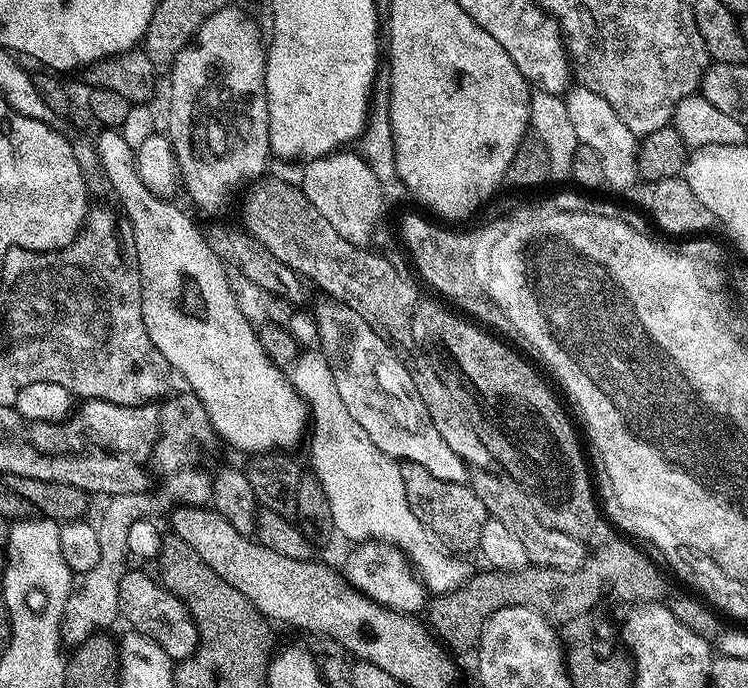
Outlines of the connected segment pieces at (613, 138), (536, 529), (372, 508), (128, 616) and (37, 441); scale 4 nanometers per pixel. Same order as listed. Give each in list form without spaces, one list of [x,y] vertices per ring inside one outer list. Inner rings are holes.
[[[572,86],[567,89],[564,106],[579,143],[590,146],[598,154],[598,161],[602,164],[604,184],[607,187],[617,188],[620,192],[626,191],[627,188],[635,189],[639,175],[636,162],[638,137],[630,130],[626,130],[626,122],[622,122],[622,118],[614,114],[610,102],[606,102],[606,98],[598,98],[594,90],[583,86]]]
[[[492,470],[476,471],[471,473],[470,486],[478,494],[478,498],[482,498],[489,517],[502,522],[502,526],[508,527],[521,540],[528,555],[529,565],[538,568],[553,568],[554,570],[574,570],[584,561],[585,541],[574,538],[570,534],[562,534],[562,530],[554,530],[542,523],[538,514],[534,514],[528,496],[518,484],[512,481],[511,476],[501,474],[499,471],[496,471],[497,473],[488,472]]]
[[[304,350],[300,357],[292,363],[290,379],[296,387],[296,392],[303,396],[304,403],[308,405],[310,417],[310,436],[312,432],[312,468],[311,471],[322,482],[322,490],[326,490],[326,498],[330,498],[330,514],[334,514],[334,526],[339,535],[344,535],[351,542],[381,539],[396,545],[406,553],[409,561],[414,565],[427,591],[432,594],[453,592],[468,581],[473,575],[471,568],[464,560],[451,556],[449,549],[424,525],[414,518],[410,506],[406,502],[406,486],[402,486],[400,464],[392,457],[378,450],[370,440],[370,434],[354,422],[350,410],[346,410],[346,402],[338,394],[338,386],[334,383],[334,374],[328,365],[328,359],[323,351]]]
[[[125,571],[118,586],[118,606],[122,620],[128,623],[127,627],[158,642],[158,646],[166,650],[173,662],[185,660],[196,653],[196,647],[200,645],[200,635],[190,610],[174,593],[167,592],[155,575],[147,576],[144,572]]]
[[[84,400],[79,412],[75,411],[63,421],[61,432],[56,432],[57,425],[52,422],[36,422],[27,429],[26,435],[29,443],[43,454],[60,450],[64,440],[68,444],[76,444],[80,435],[100,450],[107,450],[112,454],[130,454],[131,459],[144,462],[151,457],[153,444],[160,436],[159,412],[155,403],[122,406],[105,400]]]

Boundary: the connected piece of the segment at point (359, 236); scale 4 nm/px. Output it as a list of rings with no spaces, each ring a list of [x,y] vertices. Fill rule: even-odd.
[[[337,150],[307,161],[303,168],[302,187],[306,198],[318,206],[318,214],[322,214],[322,218],[326,218],[326,222],[330,222],[330,226],[334,226],[334,230],[351,244],[367,245],[380,220],[384,196],[380,193],[382,183],[366,161],[355,151]]]

